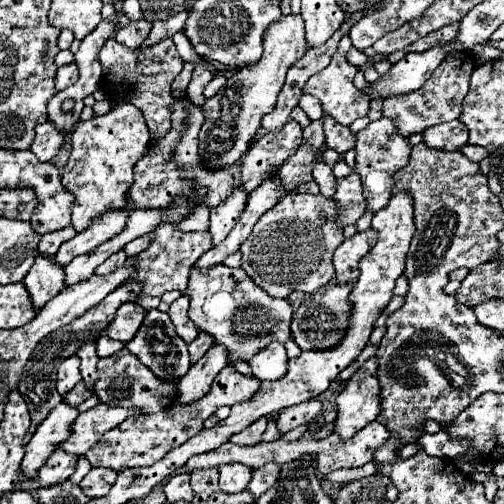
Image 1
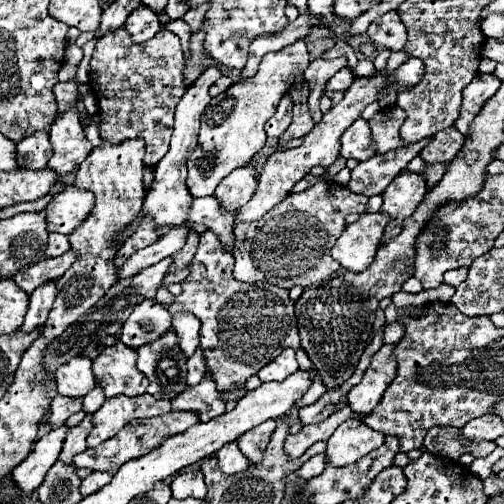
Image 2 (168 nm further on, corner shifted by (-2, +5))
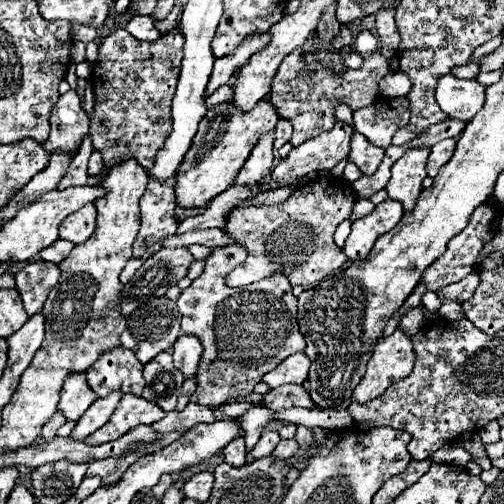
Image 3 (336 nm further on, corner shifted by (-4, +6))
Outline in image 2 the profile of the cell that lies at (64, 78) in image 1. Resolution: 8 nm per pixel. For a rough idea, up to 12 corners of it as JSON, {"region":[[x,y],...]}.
{"region":[[74,78],[58,82],[54,96],[58,112],[64,112],[78,98]]}

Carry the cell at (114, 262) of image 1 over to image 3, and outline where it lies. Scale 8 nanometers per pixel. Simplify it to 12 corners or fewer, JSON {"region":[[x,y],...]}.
{"region":[[174,179],[150,181],[140,199],[142,227],[120,281],[176,233]]}

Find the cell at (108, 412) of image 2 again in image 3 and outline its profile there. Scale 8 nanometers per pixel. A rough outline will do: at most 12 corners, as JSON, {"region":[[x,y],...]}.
{"region":[[124,395],[110,421],[86,437],[88,445],[114,441],[136,425],[166,413],[136,395]]}

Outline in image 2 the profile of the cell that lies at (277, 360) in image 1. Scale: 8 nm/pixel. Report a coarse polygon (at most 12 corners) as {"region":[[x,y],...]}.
{"region":[[292,348],[266,364],[258,378],[262,382],[286,380],[298,370]]}

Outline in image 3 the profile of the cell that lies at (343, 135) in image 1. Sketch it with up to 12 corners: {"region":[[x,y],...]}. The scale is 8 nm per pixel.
{"region":[[354,133],[348,159],[364,175],[376,173],[384,149]]}

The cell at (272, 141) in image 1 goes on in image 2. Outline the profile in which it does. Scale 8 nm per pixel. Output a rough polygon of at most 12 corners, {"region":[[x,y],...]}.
{"region":[[294,104],[292,124],[280,142],[302,138],[314,128],[306,104]]}

